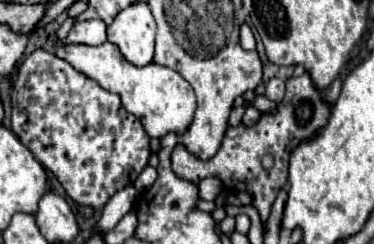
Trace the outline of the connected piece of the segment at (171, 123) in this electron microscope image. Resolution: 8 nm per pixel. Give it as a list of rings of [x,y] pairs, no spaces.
[[[104,42],[100,46],[60,44],[54,54],[80,70],[80,74],[96,80],[108,92],[118,94],[122,98],[122,106],[142,122],[152,138],[162,138],[168,132],[186,132],[188,122],[192,120],[196,110],[196,98],[192,86],[176,70],[158,64],[138,68],[130,64],[112,42]]]

